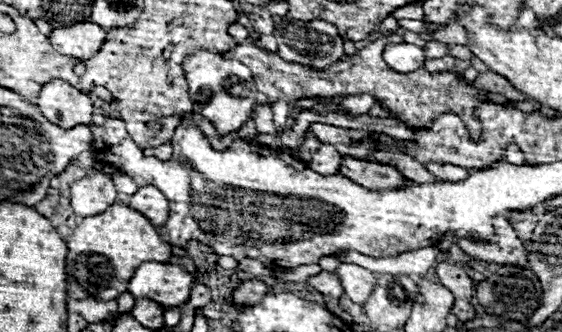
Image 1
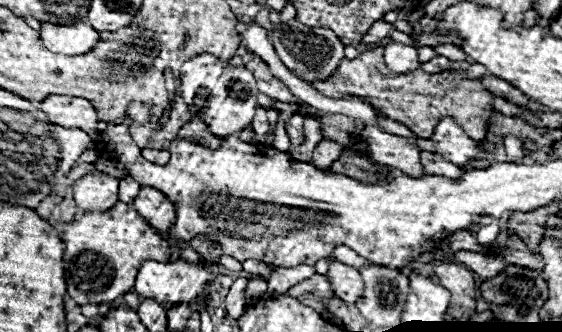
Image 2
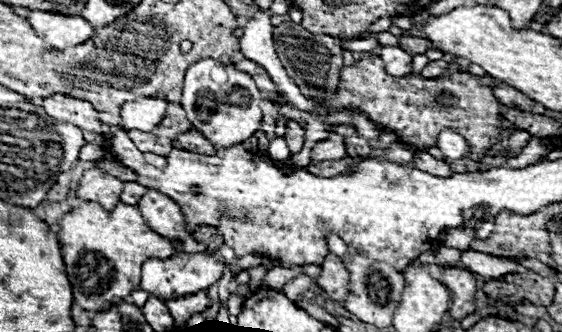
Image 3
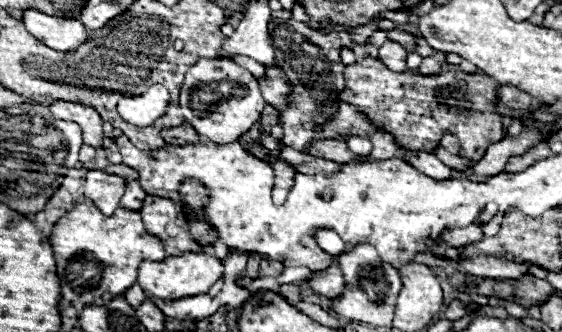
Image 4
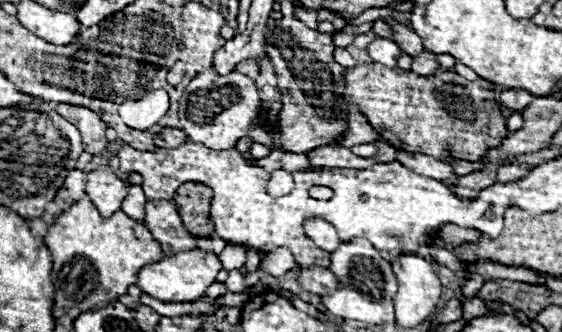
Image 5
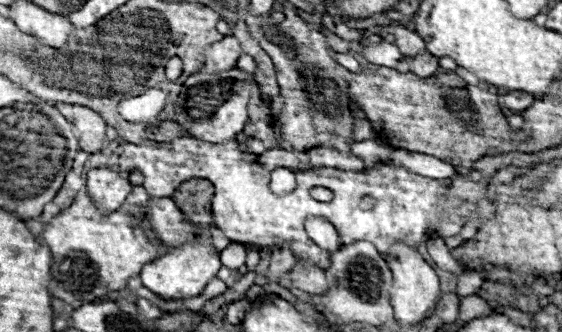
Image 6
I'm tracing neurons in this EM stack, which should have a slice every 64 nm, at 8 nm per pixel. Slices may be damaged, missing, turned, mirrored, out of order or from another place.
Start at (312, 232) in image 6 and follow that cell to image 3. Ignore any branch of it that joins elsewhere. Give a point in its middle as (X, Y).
(336, 244)

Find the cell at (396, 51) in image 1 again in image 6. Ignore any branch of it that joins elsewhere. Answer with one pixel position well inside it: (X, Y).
(383, 55)

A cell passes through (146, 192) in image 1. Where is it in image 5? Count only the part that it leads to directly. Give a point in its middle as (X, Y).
(163, 220)

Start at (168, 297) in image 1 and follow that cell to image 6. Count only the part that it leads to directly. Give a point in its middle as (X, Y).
(182, 273)

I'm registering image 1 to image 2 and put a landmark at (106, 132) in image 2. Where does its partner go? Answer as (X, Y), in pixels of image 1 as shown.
(105, 130)

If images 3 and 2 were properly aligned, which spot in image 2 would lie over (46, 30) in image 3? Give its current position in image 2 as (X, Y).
(49, 36)

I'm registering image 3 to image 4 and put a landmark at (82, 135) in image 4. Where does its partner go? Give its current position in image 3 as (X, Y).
(81, 134)

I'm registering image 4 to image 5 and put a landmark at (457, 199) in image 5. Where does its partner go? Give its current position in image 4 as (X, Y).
(457, 198)

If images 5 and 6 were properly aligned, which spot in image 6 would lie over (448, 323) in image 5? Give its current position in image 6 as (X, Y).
(447, 323)

